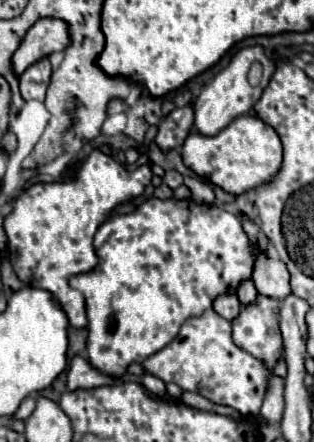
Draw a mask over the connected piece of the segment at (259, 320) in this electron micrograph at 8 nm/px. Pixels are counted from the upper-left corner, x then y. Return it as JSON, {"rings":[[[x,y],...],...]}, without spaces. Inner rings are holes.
{"rings":[[[259,295],[253,305],[245,305],[233,321],[233,341],[273,369],[281,355],[279,301]]]}

